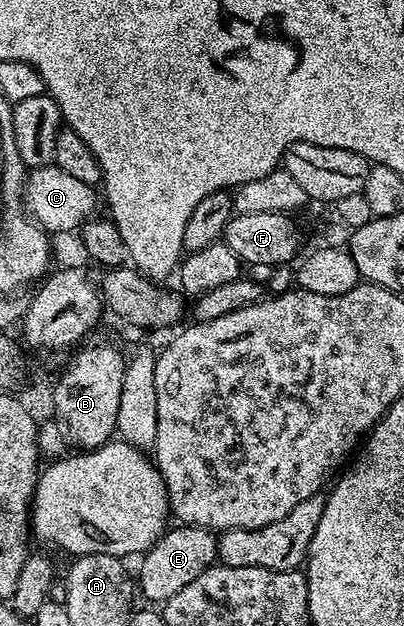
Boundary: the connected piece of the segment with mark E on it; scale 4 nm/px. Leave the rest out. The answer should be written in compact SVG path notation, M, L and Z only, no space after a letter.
M189 524L172 526L165 531L164 535L143 553L140 564L140 580L138 576L138 592L145 596L145 601L163 602L169 600L186 582L194 582L198 574L213 567L217 563L216 543L218 536L215 531Z

